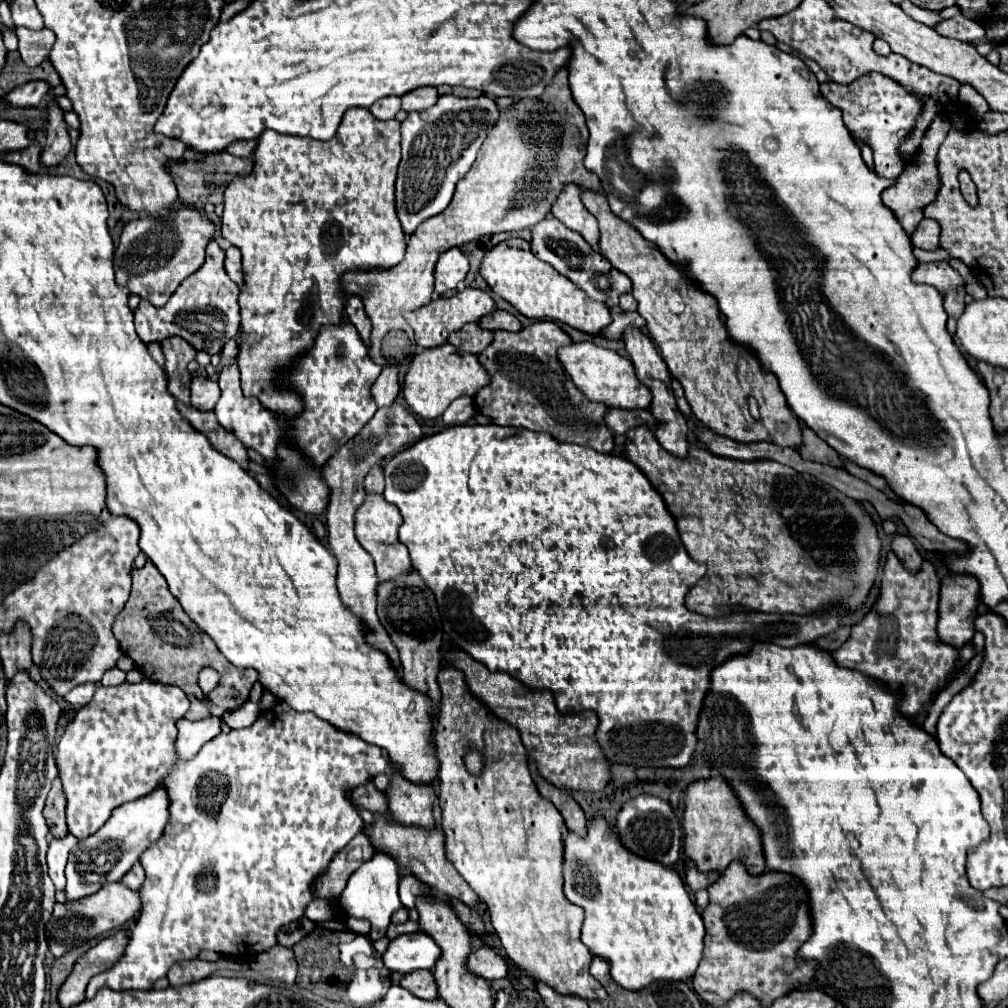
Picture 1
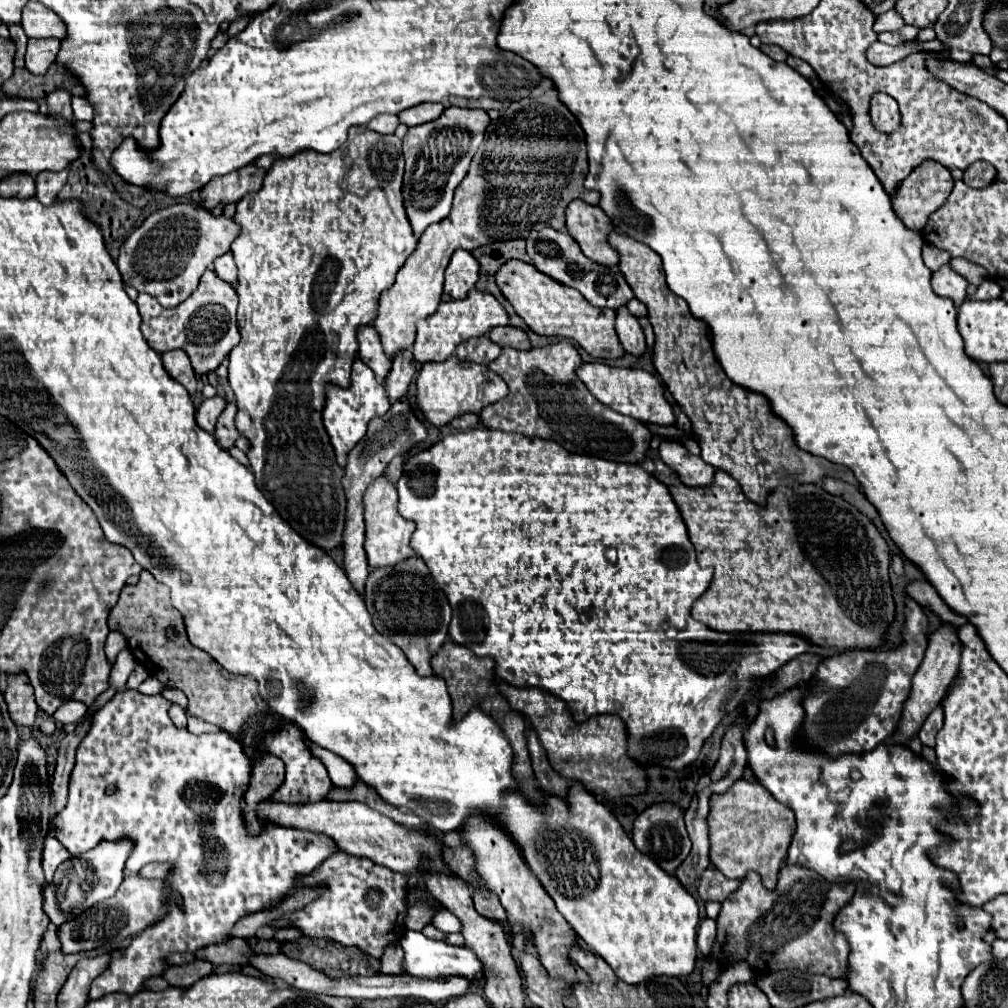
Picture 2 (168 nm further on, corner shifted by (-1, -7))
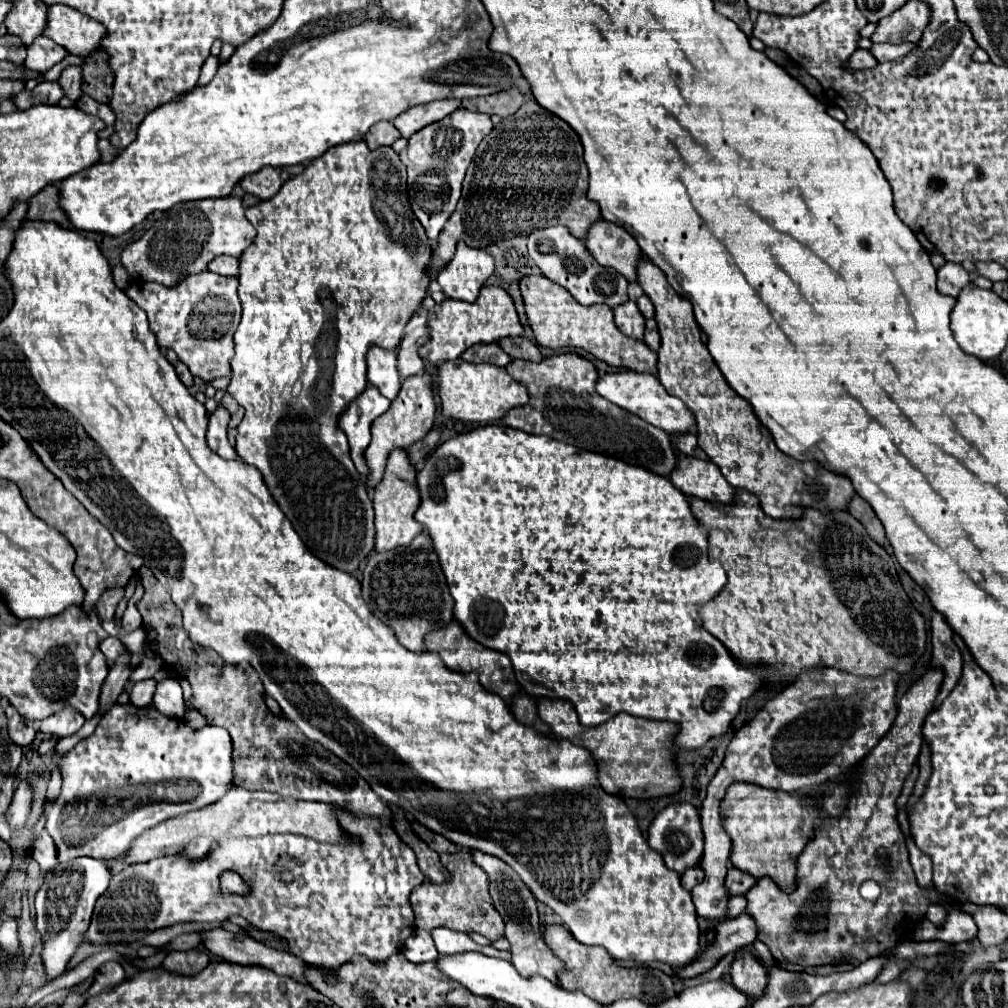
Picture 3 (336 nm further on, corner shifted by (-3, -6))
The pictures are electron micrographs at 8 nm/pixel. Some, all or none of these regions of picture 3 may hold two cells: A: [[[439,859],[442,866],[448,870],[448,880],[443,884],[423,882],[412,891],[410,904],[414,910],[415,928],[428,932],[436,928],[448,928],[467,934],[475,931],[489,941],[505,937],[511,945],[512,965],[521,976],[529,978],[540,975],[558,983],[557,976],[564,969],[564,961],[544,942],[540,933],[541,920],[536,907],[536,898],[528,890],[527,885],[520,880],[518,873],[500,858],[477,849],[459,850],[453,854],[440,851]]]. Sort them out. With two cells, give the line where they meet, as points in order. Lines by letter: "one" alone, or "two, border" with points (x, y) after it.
A: two, border (469, 850), (472, 861), (487, 877), (489, 896), (495, 910), (503, 920), (504, 936)

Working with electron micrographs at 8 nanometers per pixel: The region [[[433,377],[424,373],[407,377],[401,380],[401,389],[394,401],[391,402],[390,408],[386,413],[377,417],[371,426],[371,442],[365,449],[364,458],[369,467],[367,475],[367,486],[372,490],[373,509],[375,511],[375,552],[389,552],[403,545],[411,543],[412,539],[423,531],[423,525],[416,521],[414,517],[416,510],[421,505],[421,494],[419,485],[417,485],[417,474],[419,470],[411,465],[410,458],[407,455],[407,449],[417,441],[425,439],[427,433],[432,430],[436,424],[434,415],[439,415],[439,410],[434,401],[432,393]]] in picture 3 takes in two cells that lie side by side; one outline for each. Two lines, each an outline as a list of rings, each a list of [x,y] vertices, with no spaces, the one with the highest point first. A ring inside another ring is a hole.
[[[424,373],[407,377],[401,380],[401,389],[394,401],[391,402],[390,408],[386,413],[377,417],[371,426],[371,442],[365,449],[364,458],[369,467],[367,475],[367,486],[372,490],[380,484],[386,466],[388,455],[394,449],[409,449],[412,444],[425,439],[427,433],[432,430],[436,424],[434,415],[439,415],[439,410],[434,401],[434,393],[432,393],[433,377]]]
[[[394,449],[388,455],[384,475],[380,484],[372,489],[373,509],[375,511],[375,552],[389,552],[411,543],[423,531],[423,525],[414,517],[421,505],[421,494],[417,485],[419,470],[411,465],[407,449]]]

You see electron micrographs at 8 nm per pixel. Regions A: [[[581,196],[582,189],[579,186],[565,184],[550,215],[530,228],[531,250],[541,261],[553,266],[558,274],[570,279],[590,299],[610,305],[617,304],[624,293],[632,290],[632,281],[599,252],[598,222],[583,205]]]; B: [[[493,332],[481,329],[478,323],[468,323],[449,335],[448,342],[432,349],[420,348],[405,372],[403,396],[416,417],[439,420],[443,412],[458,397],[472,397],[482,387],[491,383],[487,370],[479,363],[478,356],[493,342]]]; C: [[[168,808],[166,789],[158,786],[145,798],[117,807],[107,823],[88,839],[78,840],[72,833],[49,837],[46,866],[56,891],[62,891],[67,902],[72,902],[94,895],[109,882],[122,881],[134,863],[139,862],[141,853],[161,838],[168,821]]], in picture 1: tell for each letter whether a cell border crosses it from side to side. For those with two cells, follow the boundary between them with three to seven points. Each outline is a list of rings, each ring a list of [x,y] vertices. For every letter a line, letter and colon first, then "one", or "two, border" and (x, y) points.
A: two, border (550, 215), (554, 215), (572, 230), (578, 232), (597, 250)
B: two, border (448, 342), (462, 352), (478, 355)
C: two, border (79, 842), (69, 850), (65, 860), (63, 871), (65, 884), (63, 891)

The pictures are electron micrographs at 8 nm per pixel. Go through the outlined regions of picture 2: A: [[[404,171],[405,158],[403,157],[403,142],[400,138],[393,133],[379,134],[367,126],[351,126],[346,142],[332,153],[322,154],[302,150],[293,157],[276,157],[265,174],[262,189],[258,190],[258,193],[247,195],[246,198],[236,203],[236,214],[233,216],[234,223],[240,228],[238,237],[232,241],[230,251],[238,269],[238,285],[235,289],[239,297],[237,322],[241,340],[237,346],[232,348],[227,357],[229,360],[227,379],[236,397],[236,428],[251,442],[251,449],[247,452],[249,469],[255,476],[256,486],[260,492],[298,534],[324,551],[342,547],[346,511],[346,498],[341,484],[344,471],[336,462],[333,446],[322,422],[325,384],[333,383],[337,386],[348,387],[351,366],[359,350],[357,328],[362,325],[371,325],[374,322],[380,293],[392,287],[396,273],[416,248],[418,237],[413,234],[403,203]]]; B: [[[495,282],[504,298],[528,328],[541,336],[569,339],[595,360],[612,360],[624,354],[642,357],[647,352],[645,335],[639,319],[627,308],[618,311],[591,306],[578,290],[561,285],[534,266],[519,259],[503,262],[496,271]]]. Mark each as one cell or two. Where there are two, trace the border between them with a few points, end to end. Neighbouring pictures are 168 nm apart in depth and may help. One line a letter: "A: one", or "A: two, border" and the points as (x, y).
A: one
B: two, border (617, 311), (614, 317), (614, 329), (619, 344), (625, 353)

